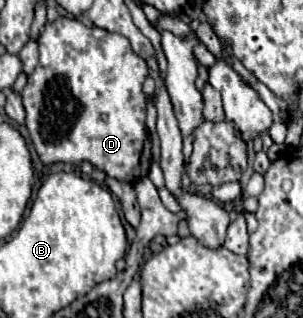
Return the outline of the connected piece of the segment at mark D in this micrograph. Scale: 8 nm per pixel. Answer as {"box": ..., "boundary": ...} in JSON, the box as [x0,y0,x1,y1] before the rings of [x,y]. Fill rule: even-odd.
{"box":[21,16,153,184],"boundary":[[[59,16],[53,24],[47,24],[39,38],[39,64],[27,78],[27,86],[21,94],[25,126],[39,160],[43,164],[91,162],[109,178],[129,184],[145,178],[153,162],[145,126],[145,94],[141,90],[147,74],[145,60],[131,50],[127,38],[121,34],[107,32],[97,26],[89,28],[79,20],[69,20],[65,16]]]}

